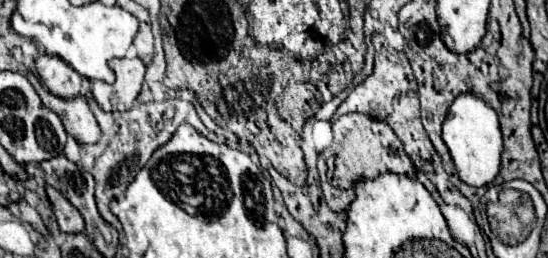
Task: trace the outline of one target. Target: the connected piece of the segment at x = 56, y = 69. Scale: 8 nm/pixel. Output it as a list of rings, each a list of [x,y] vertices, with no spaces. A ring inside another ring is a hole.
[[[41,53],[35,59],[35,67],[39,73],[39,79],[43,81],[43,85],[57,97],[77,97],[79,95],[79,87],[81,87],[81,75],[67,65],[61,57],[57,55],[47,55]]]

